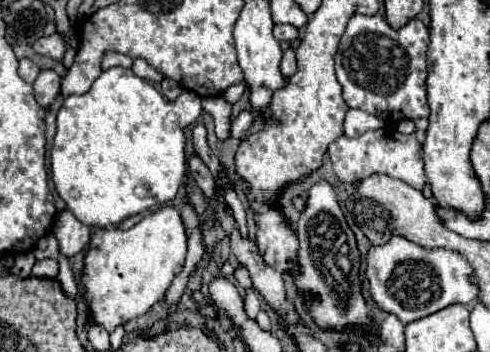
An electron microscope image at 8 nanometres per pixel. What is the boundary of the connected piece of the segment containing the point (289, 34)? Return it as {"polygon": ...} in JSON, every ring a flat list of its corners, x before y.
{"polygon":[[275,25,273,35,277,41,295,41,299,37,299,31,293,25]]}

